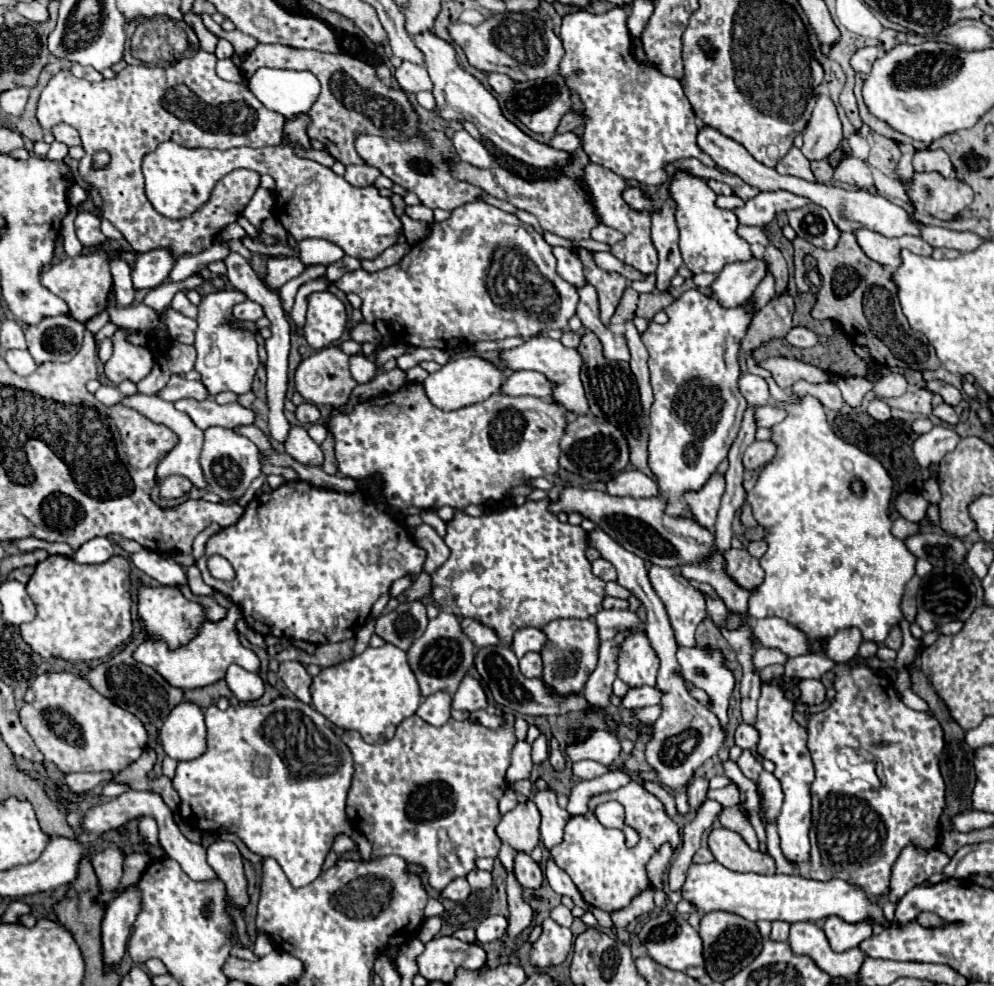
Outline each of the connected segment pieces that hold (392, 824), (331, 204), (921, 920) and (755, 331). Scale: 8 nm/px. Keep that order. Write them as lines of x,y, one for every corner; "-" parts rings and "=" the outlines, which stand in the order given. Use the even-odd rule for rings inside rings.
414,714
406,718
398,726
394,738
384,744
366,744
362,736
352,730
342,734
342,742
350,748
354,758
354,776
348,790
346,814
352,826
370,840
372,858
396,854
404,858
406,864
418,864
428,874
430,886
434,890
442,890
452,880
474,870
478,858
498,856
502,846
494,830
500,822
498,800
508,790
506,768
510,766
510,752
516,744
516,716
504,714
502,720
504,724
498,730
472,720
458,722
454,718
436,728
=
298,116
284,124
284,132
290,136
290,146
266,146
266,148
230,148
230,150
208,150
208,148
186,148
176,142
160,144
152,154
144,158
142,170
146,178
146,194
154,208
168,218
184,218
192,214
200,204
208,202
208,196
216,182
236,168
256,170
270,174
276,180
276,218
296,240
324,238
338,244
348,256
358,260
374,260
388,246
398,242
402,222
394,214
390,198
378,194
374,186
356,188
330,168
298,158
294,146
302,144
310,148
310,138
304,132
308,116
=
920,912
920,914
916,916
916,922
918,922
920,926
924,926
924,928
944,928
944,926
946,926
946,922
940,920
940,916
936,916
936,914
932,914
932,912
=
784,294
782,298
770,300
762,310
758,310
752,316
748,332
740,342
742,352
754,350
762,342
768,342
768,340
774,340
774,338
784,338
788,334
788,322
790,322
790,328
792,328
792,314
794,314
794,300
792,300
790,294
788,296
-
782,304
786,306
786,314
778,316
776,306
782,306

